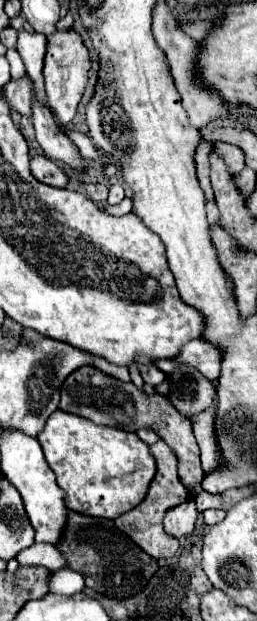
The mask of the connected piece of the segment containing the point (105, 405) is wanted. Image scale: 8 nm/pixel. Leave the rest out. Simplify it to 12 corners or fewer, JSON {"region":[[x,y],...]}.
{"region":[[94,366],[66,378],[60,408],[130,432],[152,428],[192,494],[204,472],[192,424]]}

